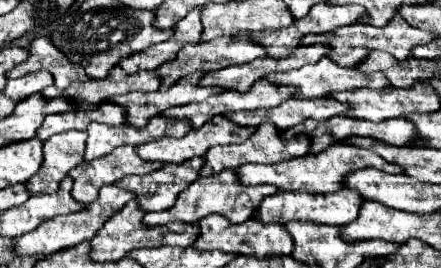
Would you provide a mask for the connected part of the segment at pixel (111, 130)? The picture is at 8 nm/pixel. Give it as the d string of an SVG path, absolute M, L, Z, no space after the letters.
M91 123L87 127L89 139L85 149L85 161L109 155L117 145L123 145L123 129L121 127L105 127L101 123Z

